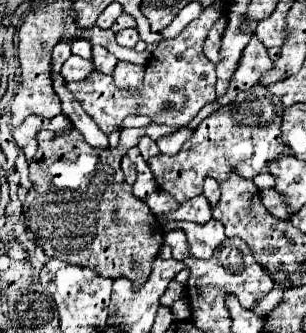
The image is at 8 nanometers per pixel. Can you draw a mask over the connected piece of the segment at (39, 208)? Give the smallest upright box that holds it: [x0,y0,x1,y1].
[23,122,179,287]

